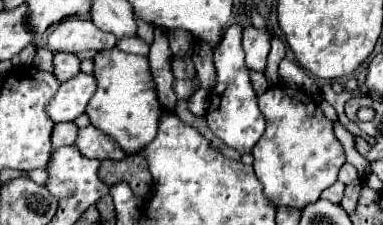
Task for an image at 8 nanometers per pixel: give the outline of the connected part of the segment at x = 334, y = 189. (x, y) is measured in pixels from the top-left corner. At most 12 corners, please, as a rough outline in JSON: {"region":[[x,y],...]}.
{"region":[[335,181],[321,193],[321,199],[341,203],[345,185]]}

